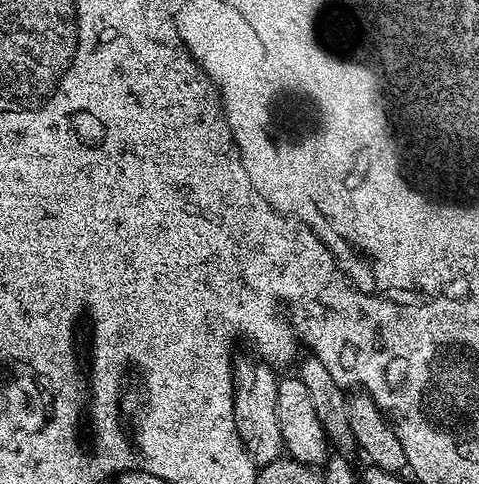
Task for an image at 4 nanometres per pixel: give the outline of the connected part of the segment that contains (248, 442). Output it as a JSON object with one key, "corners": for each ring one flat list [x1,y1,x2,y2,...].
{"corners":[[254,361,237,362,236,385,234,393,234,426,238,432,238,438,242,444,245,456,254,462,255,466,261,467,272,463,277,457,283,456,282,436,280,435,280,418,276,416,276,391,278,390,279,378,269,366]]}

